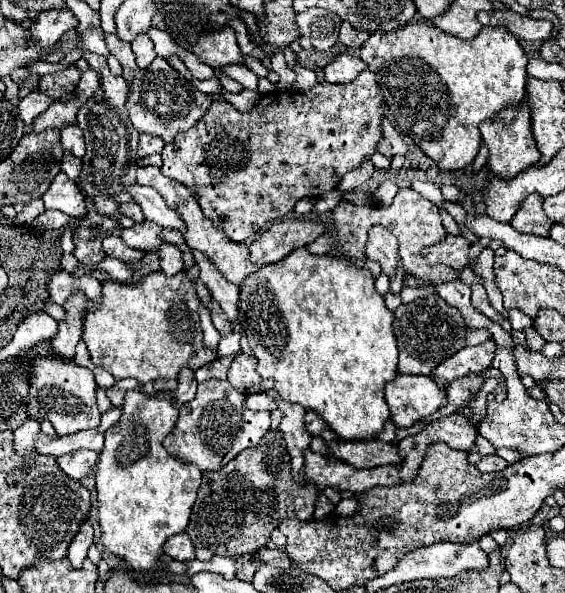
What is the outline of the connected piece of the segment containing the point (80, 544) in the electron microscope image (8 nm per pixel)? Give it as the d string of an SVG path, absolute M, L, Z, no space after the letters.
M85 521L83 527L79 529L79 535L75 535L75 539L71 541L71 547L67 551L67 559L73 569L79 569L83 565L91 545L93 545L93 527Z

